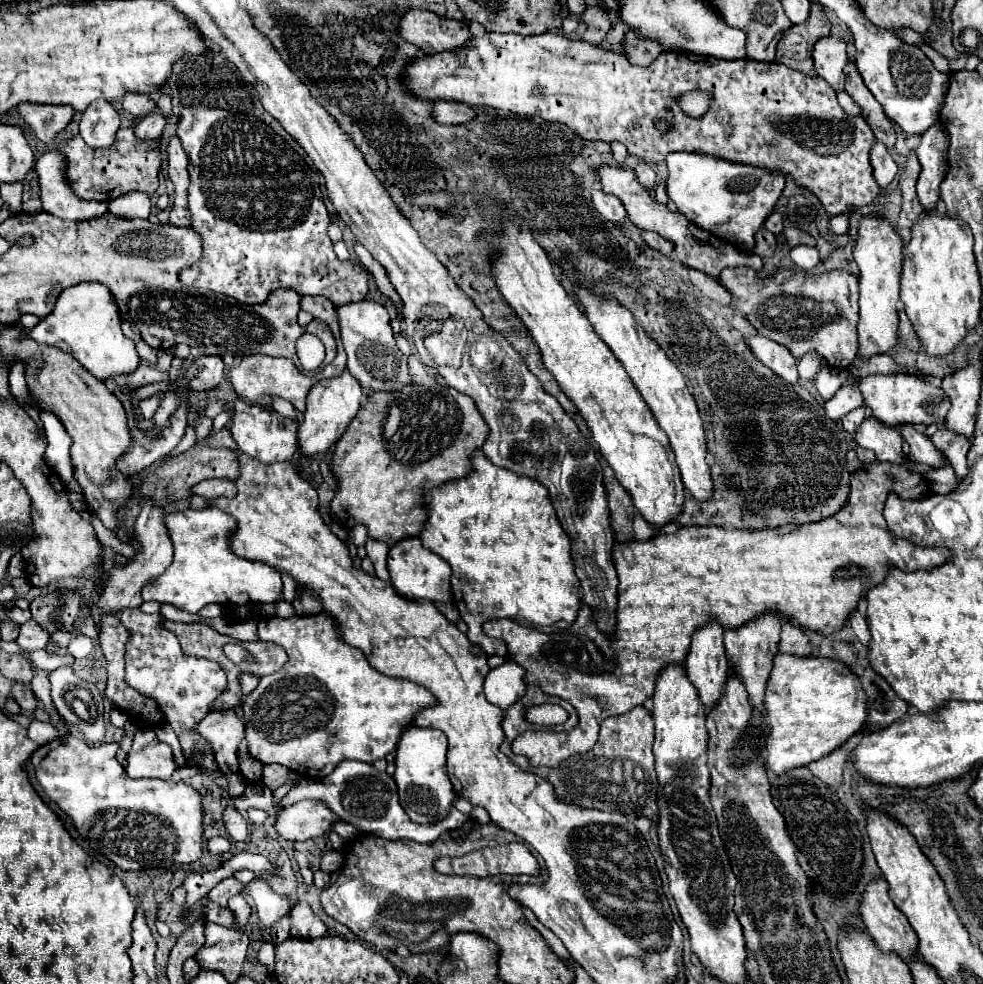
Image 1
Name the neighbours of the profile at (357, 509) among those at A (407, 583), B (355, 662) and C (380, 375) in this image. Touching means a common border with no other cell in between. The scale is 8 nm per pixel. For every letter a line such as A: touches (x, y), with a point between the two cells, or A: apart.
A: touches (405, 537)
B: apart
C: touches (389, 392)

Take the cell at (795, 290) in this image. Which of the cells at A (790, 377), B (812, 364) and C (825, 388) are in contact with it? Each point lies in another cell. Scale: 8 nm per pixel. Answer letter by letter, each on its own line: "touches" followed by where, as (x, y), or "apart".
A: touches (780, 345)
B: touches (816, 353)
C: touches (835, 368)

